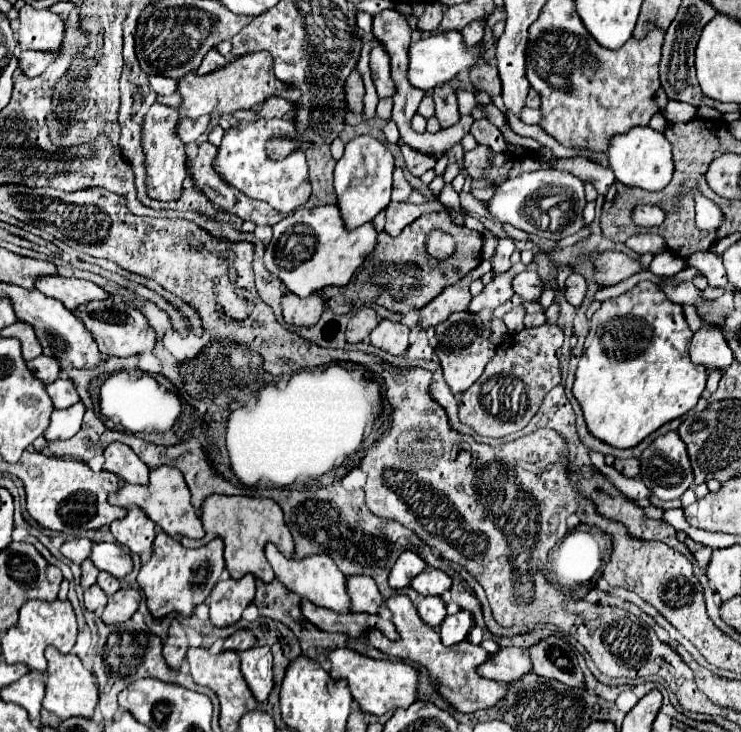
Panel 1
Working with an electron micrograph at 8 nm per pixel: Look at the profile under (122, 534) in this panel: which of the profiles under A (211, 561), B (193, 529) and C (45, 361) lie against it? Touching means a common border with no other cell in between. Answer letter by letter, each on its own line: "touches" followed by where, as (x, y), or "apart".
A: touches (152, 547)
B: touches (146, 515)
C: apart

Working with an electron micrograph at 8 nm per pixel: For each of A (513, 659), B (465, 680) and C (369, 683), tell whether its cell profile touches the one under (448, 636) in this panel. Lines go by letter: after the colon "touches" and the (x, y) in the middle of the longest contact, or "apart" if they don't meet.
A: apart
B: touches (444, 643)
C: apart

